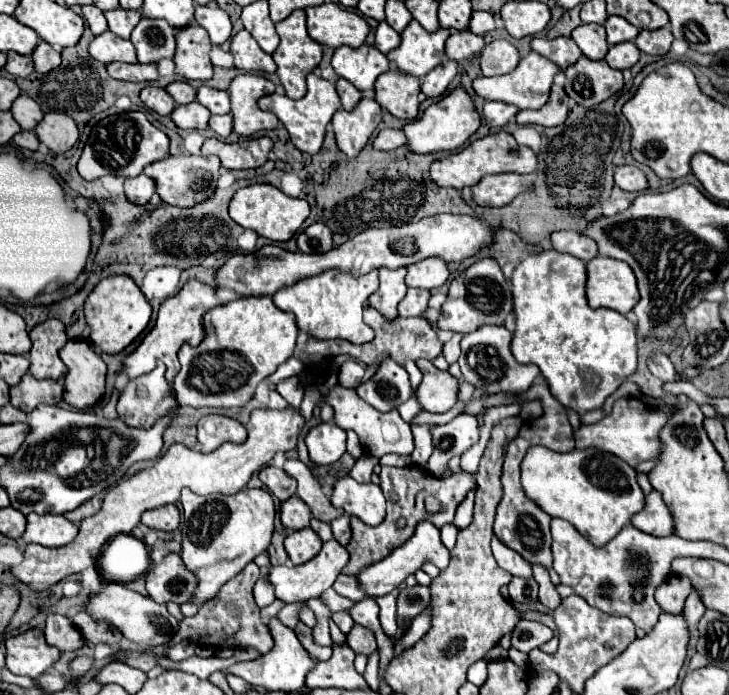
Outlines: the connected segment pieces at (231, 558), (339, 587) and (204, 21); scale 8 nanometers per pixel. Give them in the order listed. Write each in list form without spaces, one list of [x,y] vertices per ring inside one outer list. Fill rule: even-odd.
[[[183,489],[181,505],[181,559],[185,561],[187,569],[199,577],[195,595],[201,601],[207,601],[215,597],[229,579],[241,573],[249,561],[269,547],[275,521],[275,503],[265,489],[241,489],[233,495],[213,493],[207,497],[195,495],[191,489]]]
[[[339,575],[333,589],[339,593],[339,595],[345,595],[353,601],[361,601],[367,597],[367,593],[361,589],[361,583],[357,581],[357,577],[351,577],[351,575]]]
[[[215,3],[197,5],[195,7],[195,21],[209,33],[213,45],[225,43],[229,39],[229,35],[231,35],[231,19]]]

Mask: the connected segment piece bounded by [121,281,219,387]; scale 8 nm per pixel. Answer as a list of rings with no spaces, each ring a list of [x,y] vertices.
[[[187,281],[181,291],[169,299],[165,299],[159,307],[159,315],[157,321],[153,325],[153,329],[143,337],[141,345],[131,351],[125,359],[123,359],[123,373],[129,379],[135,379],[139,375],[145,375],[149,371],[155,369],[155,361],[163,361],[167,367],[167,381],[173,387],[173,379],[175,373],[179,373],[181,365],[177,361],[177,351],[181,349],[181,345],[189,343],[191,347],[199,345],[199,341],[203,339],[203,325],[201,325],[201,317],[205,311],[209,311],[211,307],[219,305],[219,301],[215,299],[215,289],[211,285],[205,285],[201,281]]]

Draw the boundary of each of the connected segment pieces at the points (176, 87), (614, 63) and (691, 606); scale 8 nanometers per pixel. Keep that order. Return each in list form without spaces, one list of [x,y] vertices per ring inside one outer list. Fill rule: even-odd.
[[[173,81],[173,83],[169,83],[167,85],[167,91],[169,91],[169,95],[179,103],[179,105],[187,105],[187,103],[191,103],[191,101],[195,101],[195,89],[189,85],[189,83],[185,83],[185,81]]]
[[[619,43],[609,47],[605,61],[609,63],[609,67],[613,69],[627,69],[633,67],[639,61],[639,49],[635,43]]]
[[[693,591],[693,593],[687,597],[685,611],[683,611],[683,617],[685,617],[689,629],[693,629],[693,627],[699,623],[699,619],[701,619],[703,613],[705,613],[705,607],[703,607],[703,603],[699,601],[699,595]]]

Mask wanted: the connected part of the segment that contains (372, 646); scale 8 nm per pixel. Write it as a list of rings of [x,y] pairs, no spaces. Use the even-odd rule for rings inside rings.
[[[353,625],[353,629],[347,635],[347,643],[355,653],[365,653],[371,655],[377,649],[377,639],[375,633],[363,625]]]

